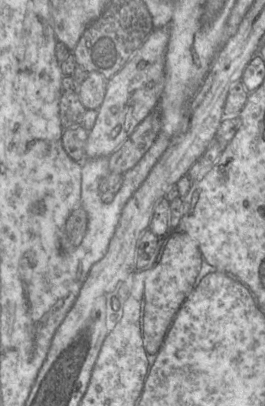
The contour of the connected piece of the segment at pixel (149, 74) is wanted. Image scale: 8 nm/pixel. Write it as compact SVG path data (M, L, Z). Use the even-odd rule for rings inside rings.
M168 27L154 29L123 68L107 81L104 100L98 109L94 127L88 134L87 158L109 157L155 109L165 85L165 60L170 33ZM121 125L118 135L110 139L113 129Z

